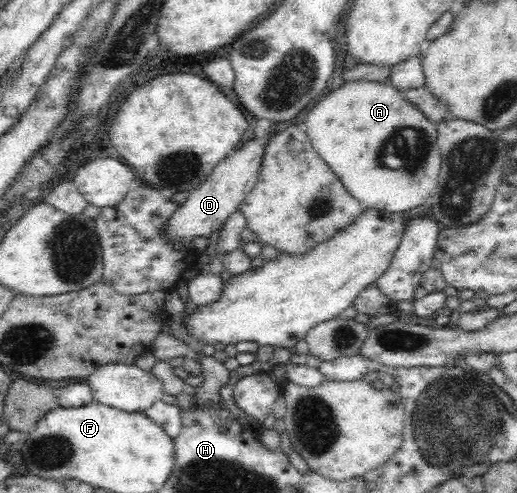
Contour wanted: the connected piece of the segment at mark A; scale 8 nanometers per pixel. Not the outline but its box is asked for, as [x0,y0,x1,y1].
[302,79,442,213]

